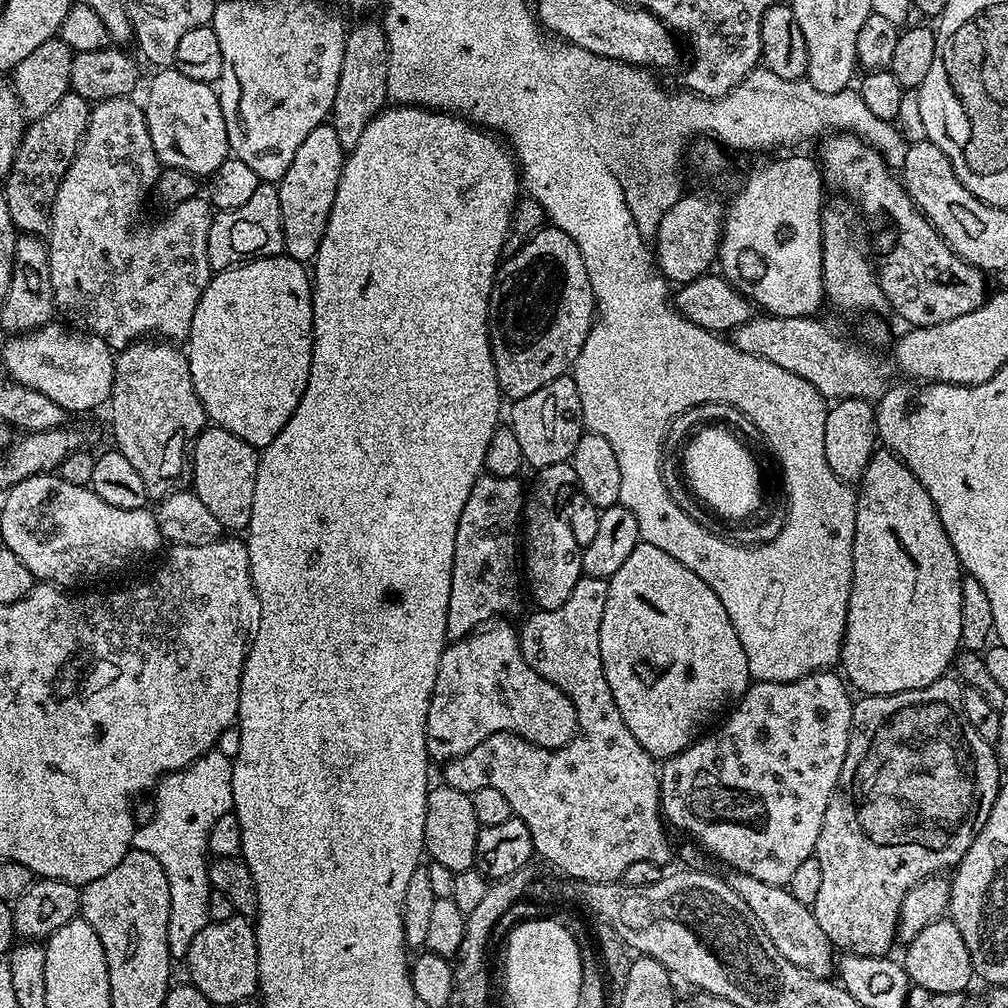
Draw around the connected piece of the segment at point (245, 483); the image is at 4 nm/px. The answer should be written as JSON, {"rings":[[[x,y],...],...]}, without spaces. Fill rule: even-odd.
{"rings":[[[215,426],[205,427],[196,438],[190,452],[190,484],[206,510],[218,518],[221,529],[247,529],[254,506],[254,482],[258,478],[260,452],[230,430]]]}

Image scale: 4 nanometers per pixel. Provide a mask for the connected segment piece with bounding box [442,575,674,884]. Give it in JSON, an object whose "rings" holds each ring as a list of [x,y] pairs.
{"rings":[[[583,575],[578,582],[578,586],[574,586],[570,598],[566,598],[566,602],[562,602],[562,606],[558,606],[558,610],[533,611],[533,616],[524,625],[519,625],[518,628],[520,649],[526,658],[526,662],[539,676],[546,678],[554,686],[558,686],[558,690],[562,690],[570,698],[570,702],[576,711],[576,727],[579,738],[570,741],[565,748],[553,750],[534,746],[530,742],[520,739],[519,736],[513,736],[511,732],[499,732],[490,738],[486,738],[478,746],[474,746],[474,750],[470,750],[465,756],[447,761],[443,765],[444,777],[442,777],[443,783],[450,785],[454,790],[462,790],[469,794],[474,790],[482,790],[486,786],[494,786],[494,790],[499,790],[510,801],[512,815],[518,817],[522,822],[526,822],[526,826],[530,830],[532,847],[537,857],[541,856],[542,859],[549,860],[560,871],[557,873],[563,874],[565,877],[594,882],[595,884],[610,884],[619,881],[623,871],[628,866],[633,865],[634,862],[652,862],[664,866],[667,860],[674,856],[674,846],[672,850],[672,844],[668,841],[667,834],[664,833],[666,821],[660,811],[660,778],[657,761],[649,752],[642,750],[642,746],[638,746],[638,738],[634,738],[634,734],[630,734],[630,730],[626,730],[626,722],[622,722],[622,714],[618,714],[618,706],[614,706],[614,694],[610,694],[610,686],[606,682],[606,674],[602,666],[602,654],[600,653],[600,627],[602,626],[602,610],[606,610],[607,593],[607,580],[599,580],[593,576]]]}

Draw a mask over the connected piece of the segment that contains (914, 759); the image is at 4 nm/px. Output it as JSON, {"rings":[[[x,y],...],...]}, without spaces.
{"rings":[[[945,674],[939,680],[930,682],[930,686],[889,696],[861,695],[860,700],[857,699],[852,705],[852,729],[850,742],[846,746],[846,762],[842,762],[842,774],[836,783],[836,793],[826,806],[826,818],[822,818],[822,830],[818,834],[814,853],[818,866],[822,866],[822,883],[818,889],[818,898],[814,898],[810,906],[814,918],[818,920],[818,925],[822,926],[822,931],[833,949],[841,953],[853,956],[888,956],[891,953],[892,940],[894,941],[896,936],[896,917],[902,898],[924,877],[955,869],[966,850],[970,850],[980,825],[986,822],[994,806],[994,798],[998,798],[998,790],[1002,783],[1002,765],[996,759],[996,749],[976,733],[970,722],[966,722],[962,710],[964,688],[959,679],[951,680],[950,677],[951,675]]]}

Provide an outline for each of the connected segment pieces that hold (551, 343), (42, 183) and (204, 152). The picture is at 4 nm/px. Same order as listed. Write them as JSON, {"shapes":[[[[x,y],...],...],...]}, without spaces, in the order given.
{"shapes":[[[[545,226],[521,244],[524,245],[496,269],[488,303],[488,337],[494,370],[500,391],[509,401],[526,398],[526,394],[542,390],[546,382],[569,375],[596,316],[596,296],[592,293],[592,283],[586,274],[586,262],[582,262],[582,254],[578,246],[574,246],[574,238],[570,238],[570,234]]],[[[69,90],[62,98],[58,98],[58,103],[51,110],[35,117],[25,127],[24,137],[16,156],[12,159],[2,188],[2,194],[10,210],[10,218],[21,233],[47,233],[48,220],[52,217],[52,203],[70,162],[80,149],[80,140],[88,125],[89,111],[89,100]]],[[[174,66],[159,69],[155,74],[157,76],[148,84],[148,97],[142,100],[142,107],[156,157],[164,168],[180,168],[197,178],[211,176],[230,156],[217,89],[194,78],[186,78],[186,74]]]]}

